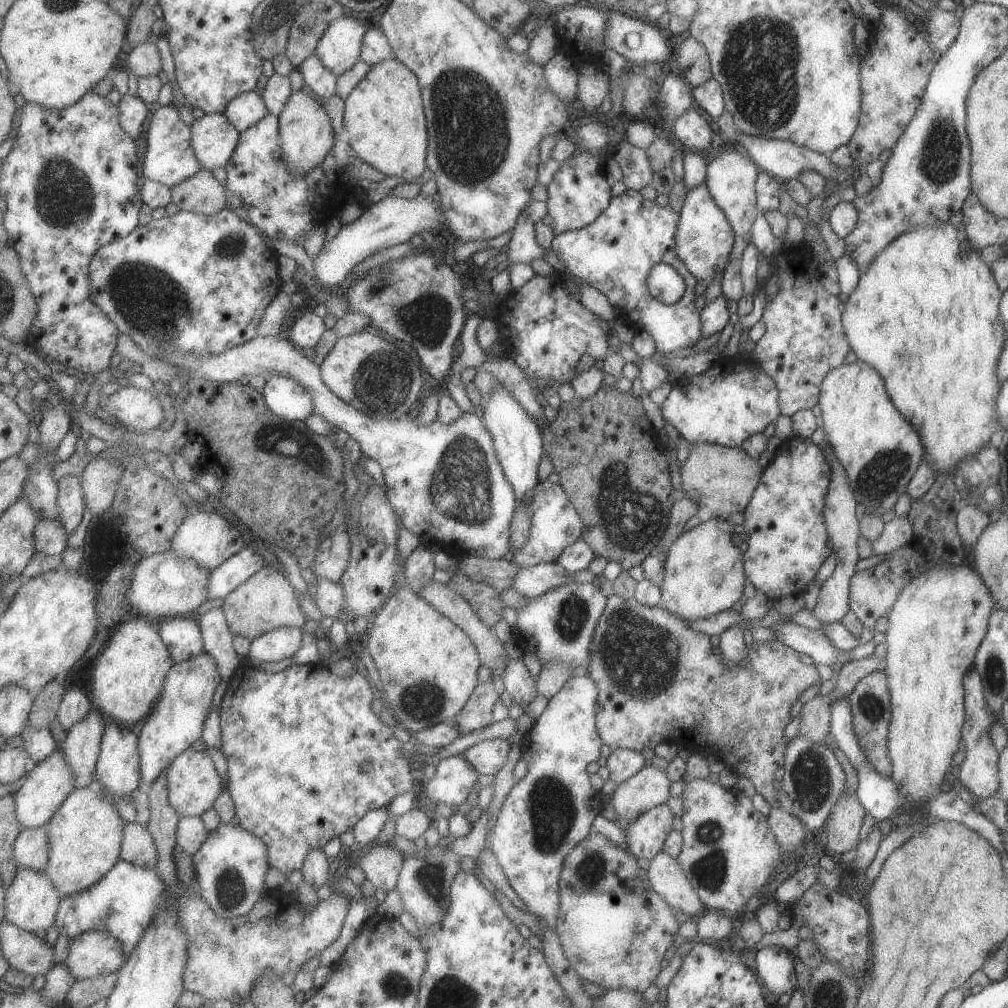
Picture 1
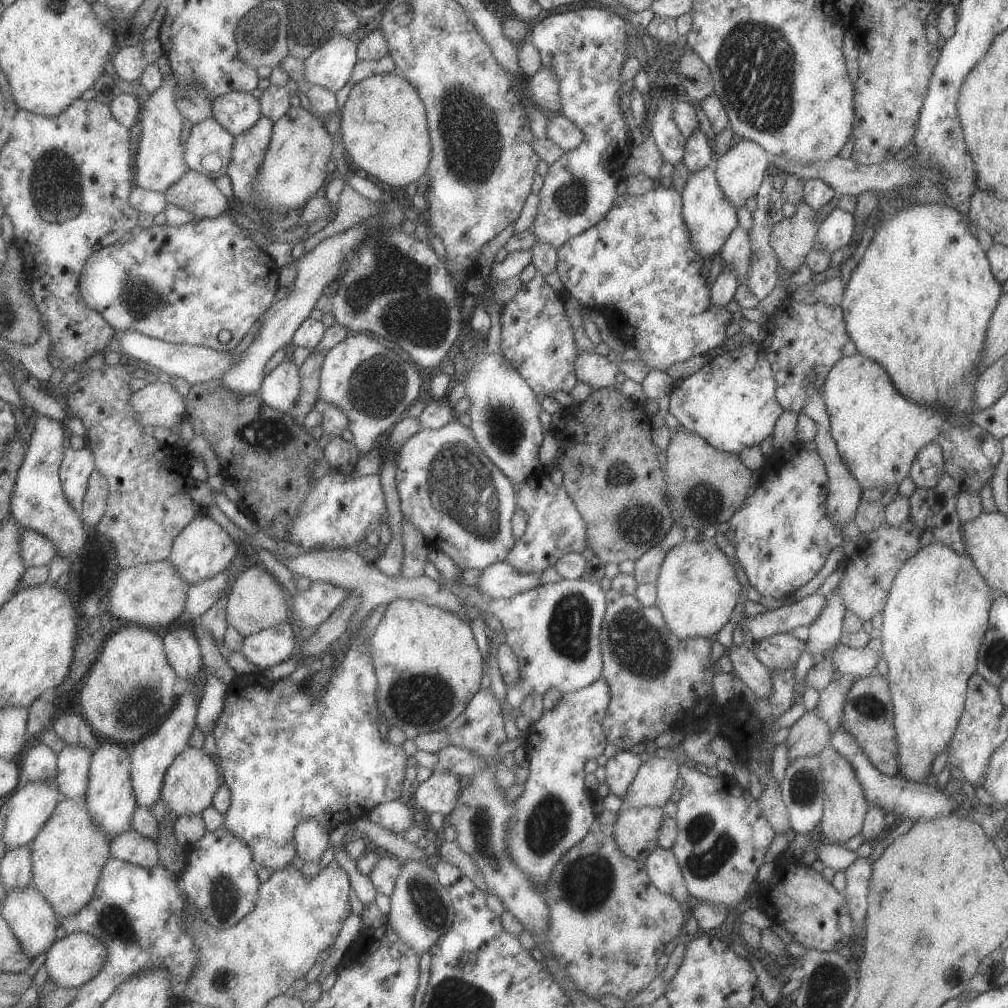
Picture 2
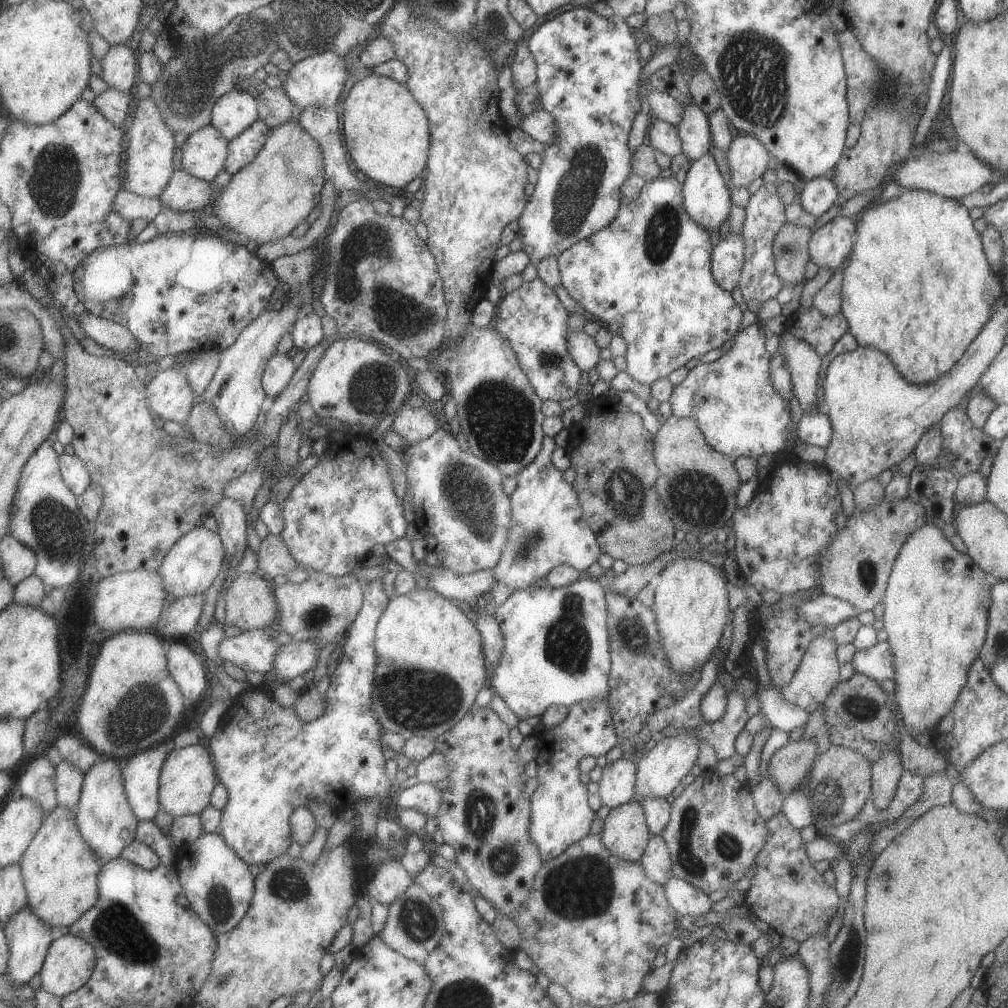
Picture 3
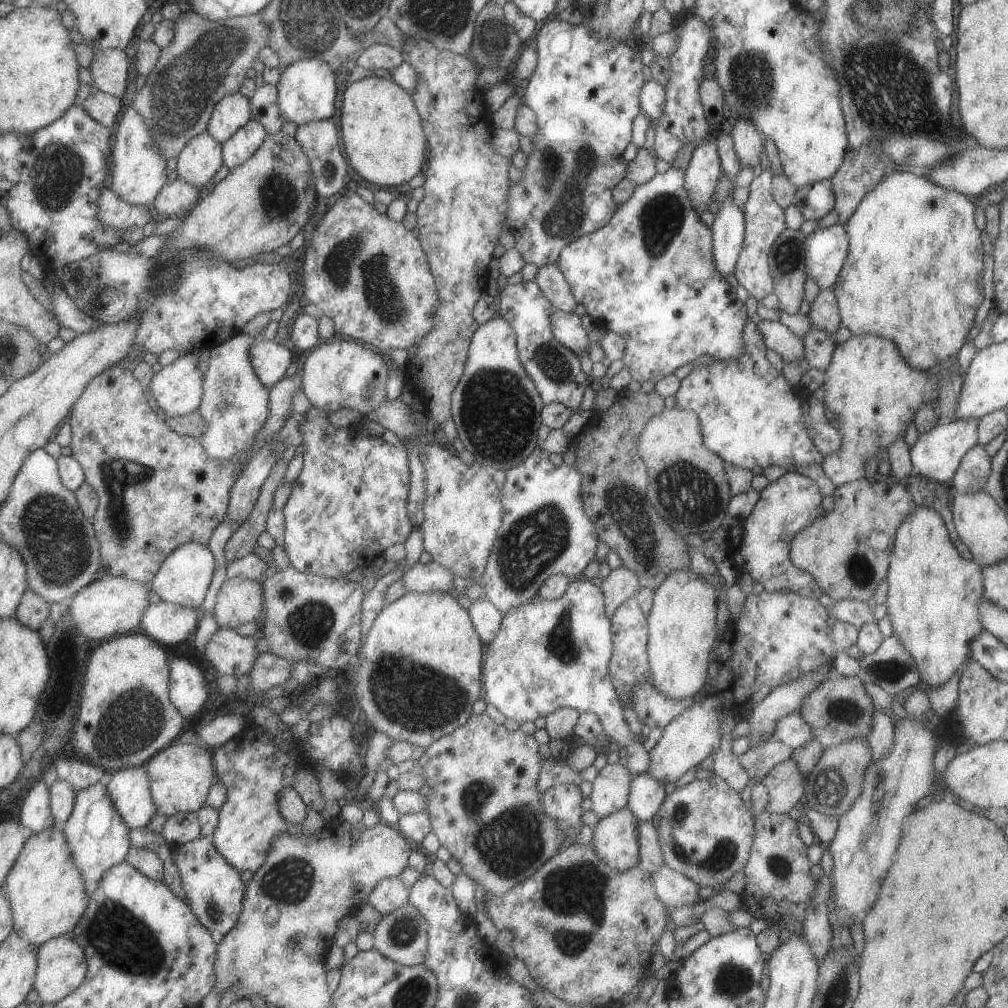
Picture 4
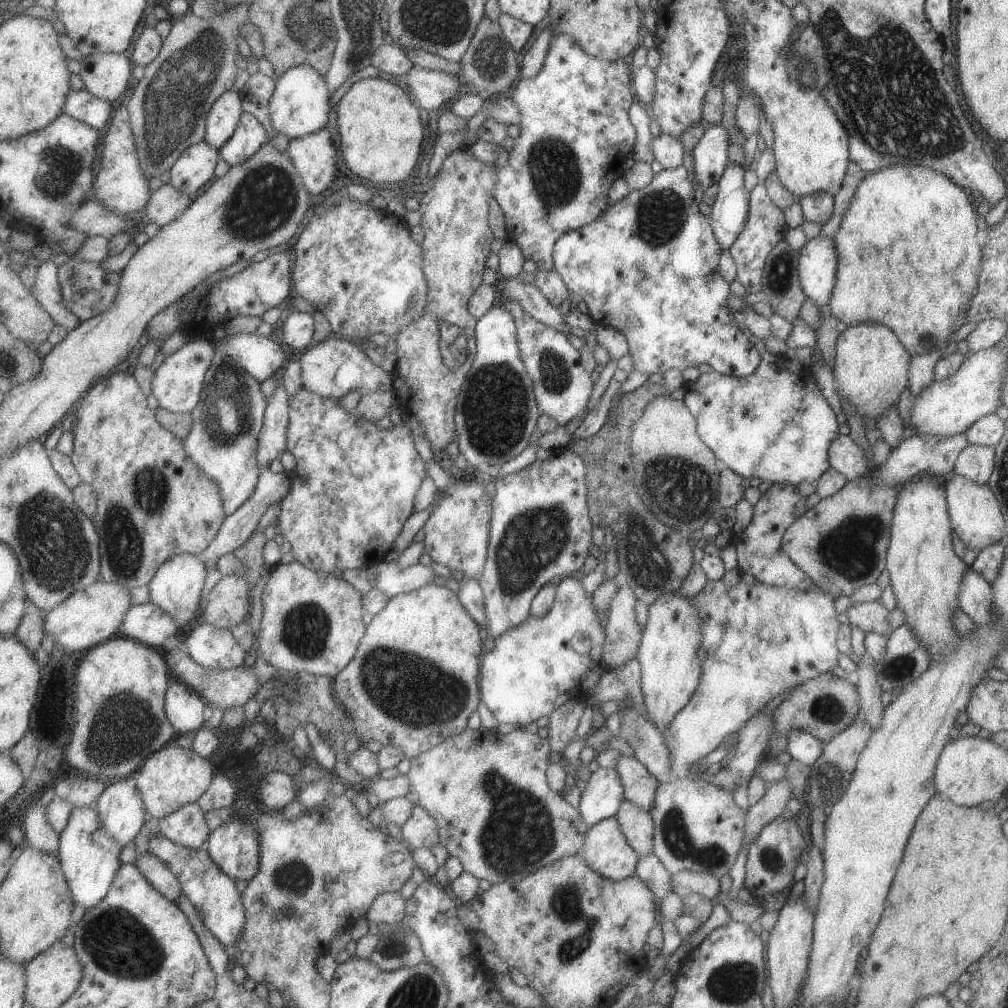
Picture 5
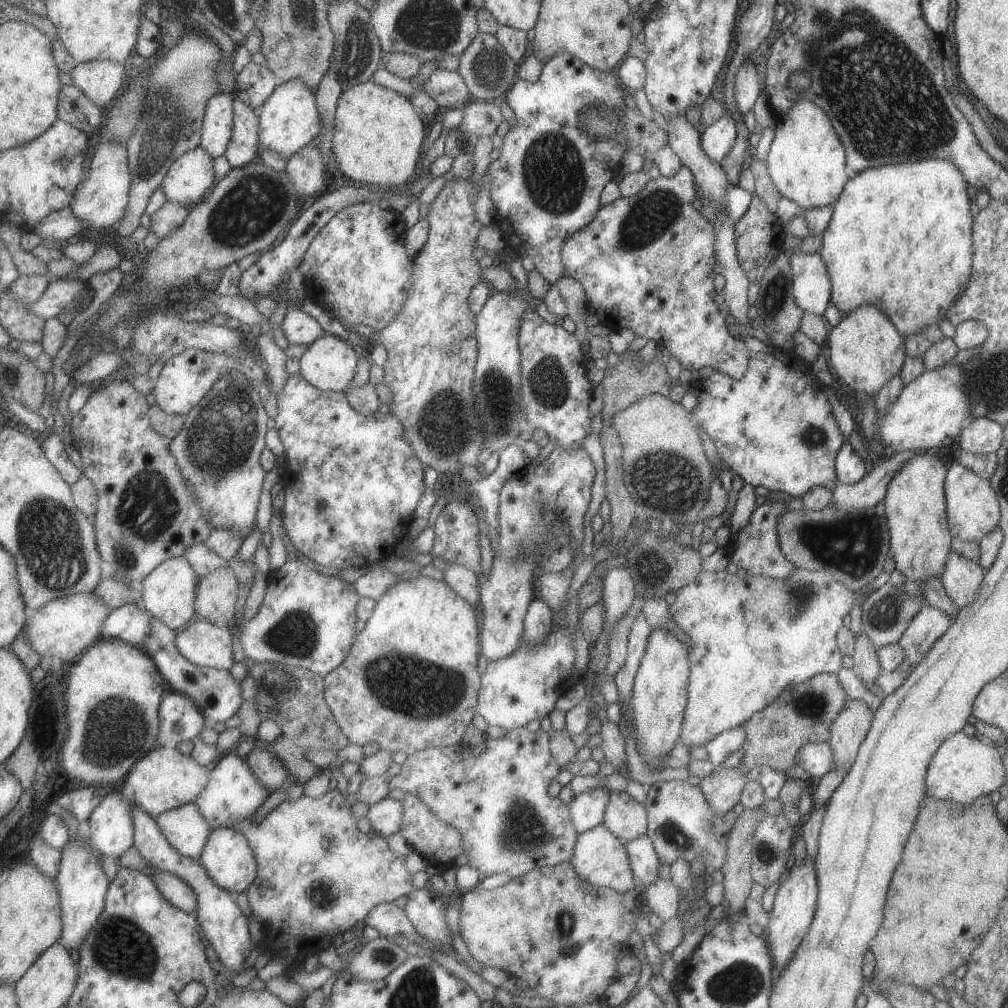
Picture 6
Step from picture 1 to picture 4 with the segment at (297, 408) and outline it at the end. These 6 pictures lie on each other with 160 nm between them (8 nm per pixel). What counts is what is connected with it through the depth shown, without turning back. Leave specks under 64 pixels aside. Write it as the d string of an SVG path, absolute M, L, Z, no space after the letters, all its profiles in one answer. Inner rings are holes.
M259 337L252 346L251 356L263 384L271 389L287 376L287 370L298 353L275 340Z

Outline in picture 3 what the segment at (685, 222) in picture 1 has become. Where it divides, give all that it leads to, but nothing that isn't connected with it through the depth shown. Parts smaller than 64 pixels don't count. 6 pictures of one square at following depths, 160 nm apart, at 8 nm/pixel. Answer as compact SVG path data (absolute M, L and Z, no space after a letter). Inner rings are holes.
M705 153L697 158L697 160L690 161L689 170L686 172L686 177L682 184L682 197L687 216L697 226L700 226L708 233L712 230L718 230L719 226L728 217L732 205L729 194L730 191L727 185L725 185L711 155Z

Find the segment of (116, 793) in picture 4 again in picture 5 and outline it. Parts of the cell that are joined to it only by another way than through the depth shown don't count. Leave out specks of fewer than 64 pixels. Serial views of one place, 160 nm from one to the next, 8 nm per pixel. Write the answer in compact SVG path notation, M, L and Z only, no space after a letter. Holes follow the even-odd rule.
M132 776L110 780L97 810L106 831L123 846L133 842L149 818L144 796Z

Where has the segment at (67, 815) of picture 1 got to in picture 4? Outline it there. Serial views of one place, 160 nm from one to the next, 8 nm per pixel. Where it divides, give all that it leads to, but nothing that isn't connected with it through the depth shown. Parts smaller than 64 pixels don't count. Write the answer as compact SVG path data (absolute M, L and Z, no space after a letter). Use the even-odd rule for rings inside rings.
M55 824L51 831L33 833L6 880L7 896L11 899L14 910L14 930L22 932L37 948L51 939L73 932L88 911L91 891L92 887L84 879L74 859L64 825Z

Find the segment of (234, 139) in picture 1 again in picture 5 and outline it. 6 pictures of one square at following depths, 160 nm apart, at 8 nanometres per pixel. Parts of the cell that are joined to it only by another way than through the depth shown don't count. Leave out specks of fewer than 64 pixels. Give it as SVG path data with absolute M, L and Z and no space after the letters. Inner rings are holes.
M206 140L192 145L170 170L170 183L185 194L195 198L205 184L215 178L222 154Z

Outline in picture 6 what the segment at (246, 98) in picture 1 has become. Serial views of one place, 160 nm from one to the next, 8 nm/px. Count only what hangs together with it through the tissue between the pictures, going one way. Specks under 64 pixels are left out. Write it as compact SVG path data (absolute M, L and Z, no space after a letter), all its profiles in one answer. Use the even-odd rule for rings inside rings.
M227 91L215 95L206 108L204 131L202 132L201 146L211 153L213 158L219 158L226 154L229 143L234 135L234 102L236 95Z

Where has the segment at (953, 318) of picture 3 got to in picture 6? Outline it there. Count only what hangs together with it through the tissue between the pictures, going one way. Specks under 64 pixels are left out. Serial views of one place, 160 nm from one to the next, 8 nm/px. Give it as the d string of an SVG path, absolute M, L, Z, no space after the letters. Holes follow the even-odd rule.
M927 159L913 161L912 163L899 163L881 168L862 170L850 175L841 194L832 205L832 213L827 228L822 232L822 245L818 250L822 263L830 278L830 301L837 308L841 318L849 314L853 309L861 305L876 306L897 329L897 332L905 338L913 335L928 326L938 326L945 319L947 309L957 300L964 291L970 277L972 265L972 222L969 213L969 198L967 198L968 184L963 180L961 173L949 161L943 159Z

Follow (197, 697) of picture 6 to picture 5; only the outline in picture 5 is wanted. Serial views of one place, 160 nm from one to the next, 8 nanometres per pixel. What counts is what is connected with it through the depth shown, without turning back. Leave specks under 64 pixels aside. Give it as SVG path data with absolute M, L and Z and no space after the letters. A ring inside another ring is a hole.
M177 638L169 639L164 647L161 649L166 659L168 660L173 677L179 681L183 681L191 688L194 688L207 702L209 707L231 708L231 706L244 705L251 700L259 692L261 682L255 674L253 666L240 666L234 669L216 671L212 668L199 664L191 655L190 652L181 644L178 643Z

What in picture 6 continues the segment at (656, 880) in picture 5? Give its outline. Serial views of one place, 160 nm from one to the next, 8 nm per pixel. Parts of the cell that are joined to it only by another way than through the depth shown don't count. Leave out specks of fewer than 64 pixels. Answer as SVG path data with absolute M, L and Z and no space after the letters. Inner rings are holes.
M647 834L626 841L624 845L632 875L637 878L639 888L649 886L659 878L660 860Z

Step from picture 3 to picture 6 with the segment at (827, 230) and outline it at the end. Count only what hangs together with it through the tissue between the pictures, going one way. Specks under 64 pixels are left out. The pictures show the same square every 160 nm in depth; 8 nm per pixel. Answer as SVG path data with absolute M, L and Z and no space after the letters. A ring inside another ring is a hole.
M819 251L790 256L792 295L797 306L821 316L830 301L830 278Z

